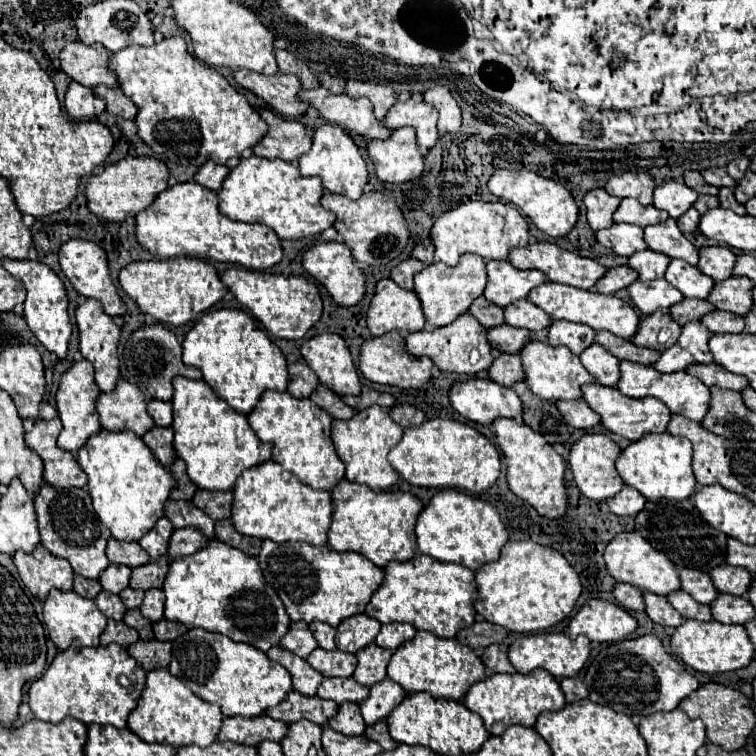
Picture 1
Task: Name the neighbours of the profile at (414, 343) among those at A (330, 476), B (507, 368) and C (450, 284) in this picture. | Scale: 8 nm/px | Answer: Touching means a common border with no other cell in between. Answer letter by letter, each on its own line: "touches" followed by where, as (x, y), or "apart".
A: apart
B: touches (491, 363)
C: touches (451, 321)

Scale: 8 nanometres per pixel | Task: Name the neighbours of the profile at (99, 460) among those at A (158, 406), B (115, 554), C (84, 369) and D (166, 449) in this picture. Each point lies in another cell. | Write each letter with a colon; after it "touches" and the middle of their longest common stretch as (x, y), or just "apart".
A: apart
B: touches (123, 540)
C: touches (87, 439)
D: touches (152, 454)

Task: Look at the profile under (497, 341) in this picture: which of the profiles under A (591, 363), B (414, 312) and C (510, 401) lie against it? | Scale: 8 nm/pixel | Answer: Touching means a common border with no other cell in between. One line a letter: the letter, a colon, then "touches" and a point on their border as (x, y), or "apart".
A: apart
B: apart
C: apart

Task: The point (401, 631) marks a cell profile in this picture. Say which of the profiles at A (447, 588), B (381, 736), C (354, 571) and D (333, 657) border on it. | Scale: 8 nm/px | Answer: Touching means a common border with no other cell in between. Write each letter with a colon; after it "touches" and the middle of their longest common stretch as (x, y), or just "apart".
A: touches (402, 622)
B: apart
C: apart
D: apart

